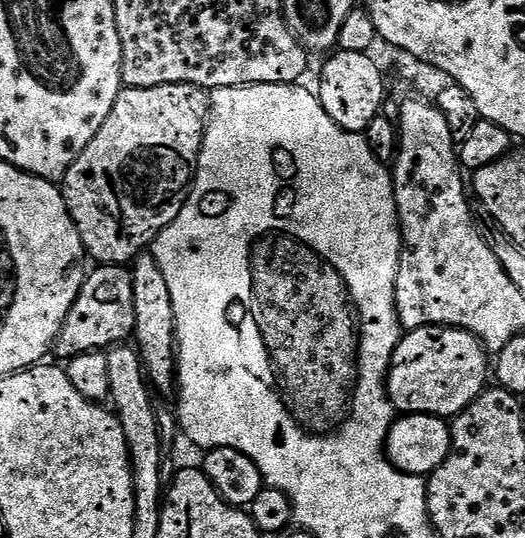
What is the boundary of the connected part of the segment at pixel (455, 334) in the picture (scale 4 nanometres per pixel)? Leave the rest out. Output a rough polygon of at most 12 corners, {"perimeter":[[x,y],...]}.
{"perimeter":[[469,331],[404,332],[387,372],[400,414],[454,419],[489,385]]}

